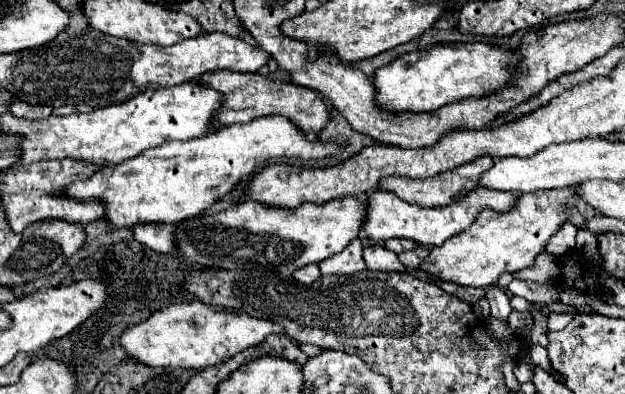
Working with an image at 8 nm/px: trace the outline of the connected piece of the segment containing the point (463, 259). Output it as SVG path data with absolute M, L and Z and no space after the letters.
M563 187L553 191L521 193L511 213L495 213L495 209L483 209L477 215L475 225L451 237L441 247L435 247L423 261L421 269L433 277L439 277L441 281L451 281L457 285L493 285L501 273L515 273L533 265L535 257L547 247L549 239L561 229L563 223L567 223L567 213L575 209L577 197L579 195L573 187Z

